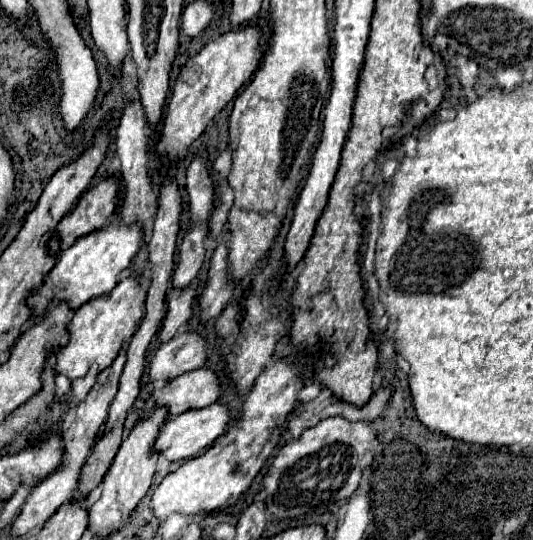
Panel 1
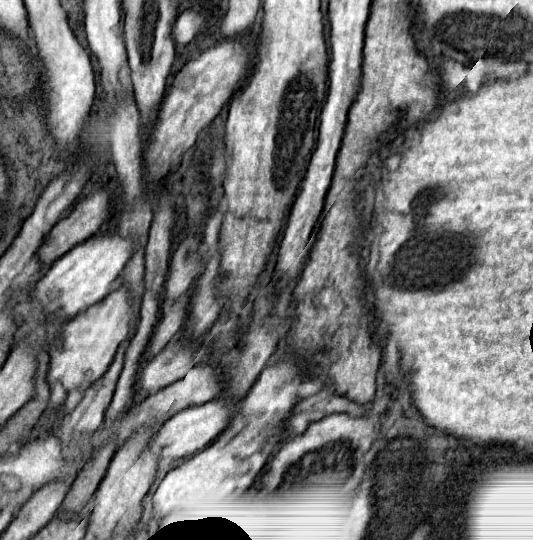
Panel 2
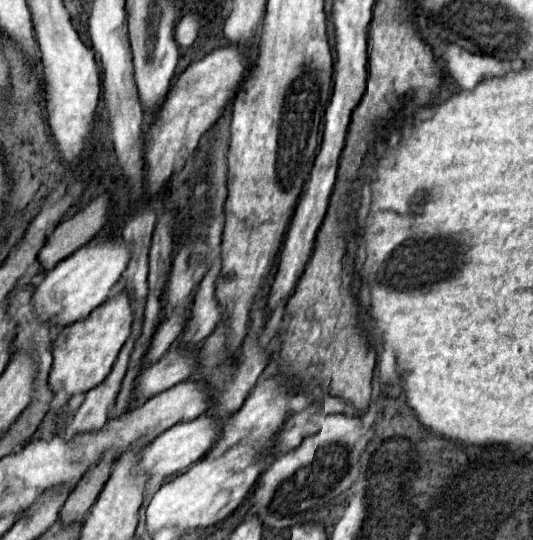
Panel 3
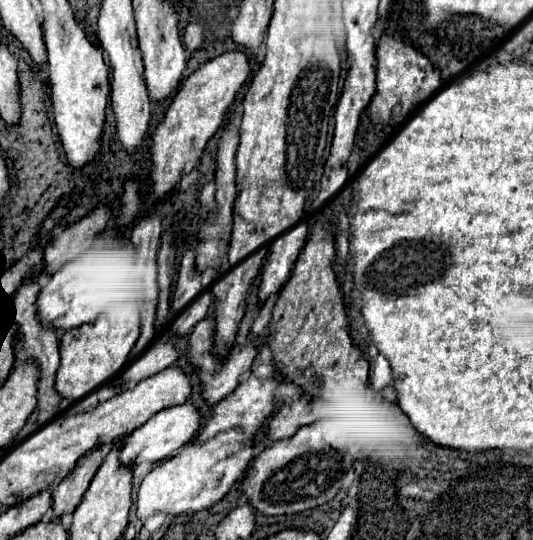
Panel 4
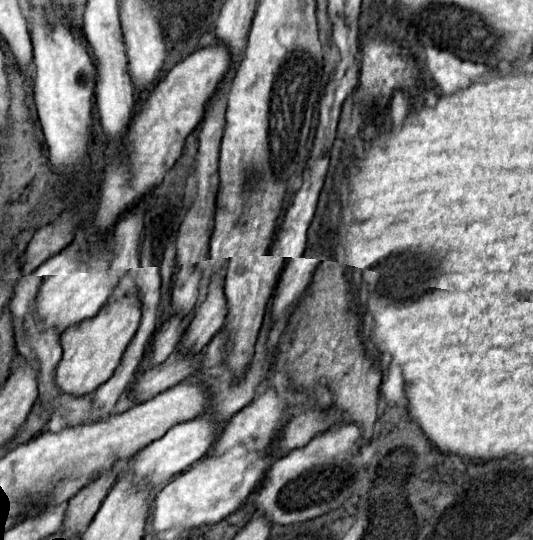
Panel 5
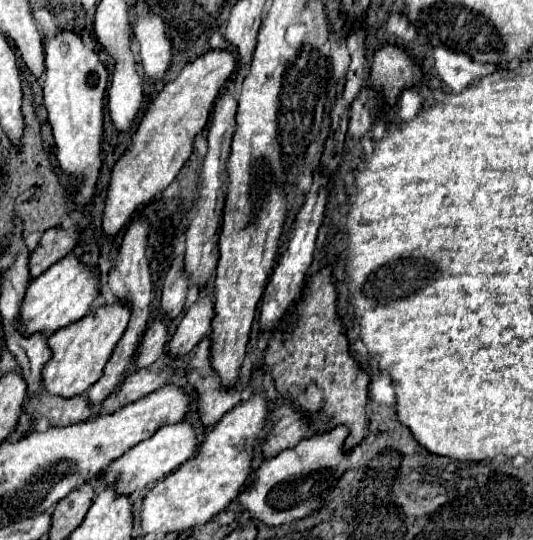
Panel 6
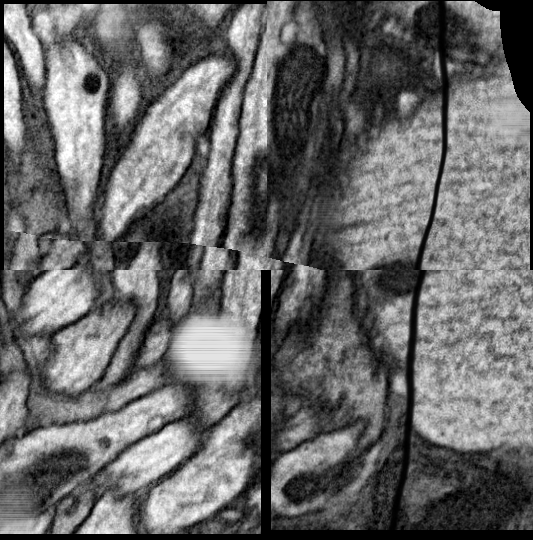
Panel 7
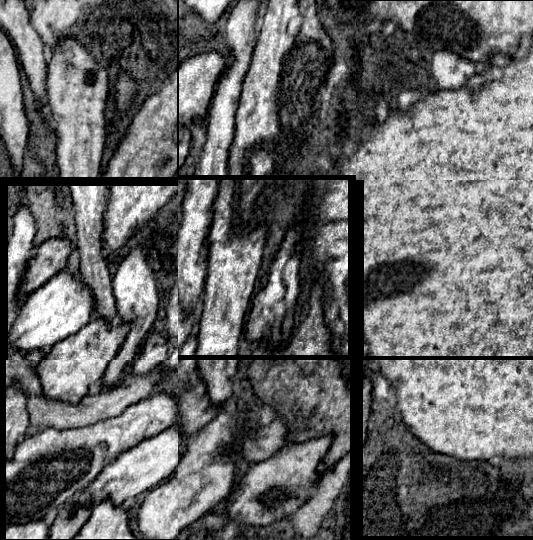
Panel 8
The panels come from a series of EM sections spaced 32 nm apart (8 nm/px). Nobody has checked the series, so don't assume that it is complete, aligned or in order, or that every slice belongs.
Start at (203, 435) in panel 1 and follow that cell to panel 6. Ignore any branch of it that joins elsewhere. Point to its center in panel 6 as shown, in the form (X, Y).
(153, 459)

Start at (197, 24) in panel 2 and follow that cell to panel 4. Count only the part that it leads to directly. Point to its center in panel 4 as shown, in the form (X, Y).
(194, 33)

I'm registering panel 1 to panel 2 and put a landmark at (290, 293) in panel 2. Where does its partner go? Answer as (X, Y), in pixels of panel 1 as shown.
(285, 299)

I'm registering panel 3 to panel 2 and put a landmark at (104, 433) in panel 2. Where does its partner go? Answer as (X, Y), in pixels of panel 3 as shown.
(108, 434)

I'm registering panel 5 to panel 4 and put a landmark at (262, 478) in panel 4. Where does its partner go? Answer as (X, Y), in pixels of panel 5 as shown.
(279, 486)

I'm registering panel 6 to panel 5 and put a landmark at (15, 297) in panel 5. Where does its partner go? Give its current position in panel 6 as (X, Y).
(5, 297)

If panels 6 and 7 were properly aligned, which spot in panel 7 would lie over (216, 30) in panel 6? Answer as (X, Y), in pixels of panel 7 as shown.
(217, 33)

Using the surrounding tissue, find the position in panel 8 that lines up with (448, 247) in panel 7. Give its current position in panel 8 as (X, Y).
(475, 243)

